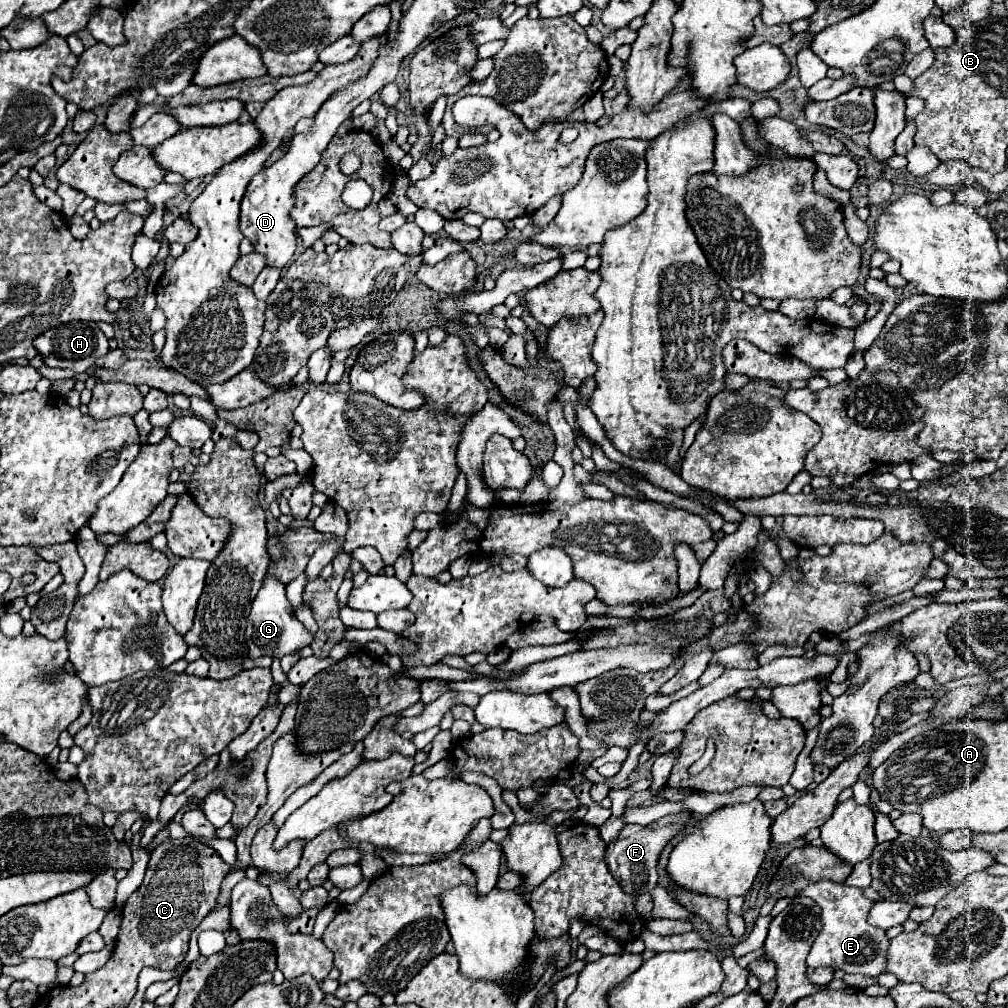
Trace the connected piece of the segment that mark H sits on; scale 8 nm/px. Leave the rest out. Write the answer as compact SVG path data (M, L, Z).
M70 321L60 327L54 327L46 331L44 335L34 339L34 347L38 355L42 355L42 361L46 367L62 367L62 369L74 369L74 371L86 371L94 365L94 361L100 355L108 353L108 339L100 331L100 327L92 321Z

